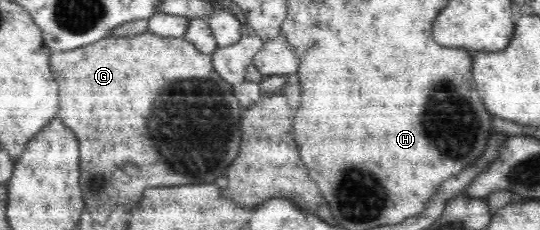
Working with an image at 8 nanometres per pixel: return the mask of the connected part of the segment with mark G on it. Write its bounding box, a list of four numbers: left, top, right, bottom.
[50,31,241,212]

